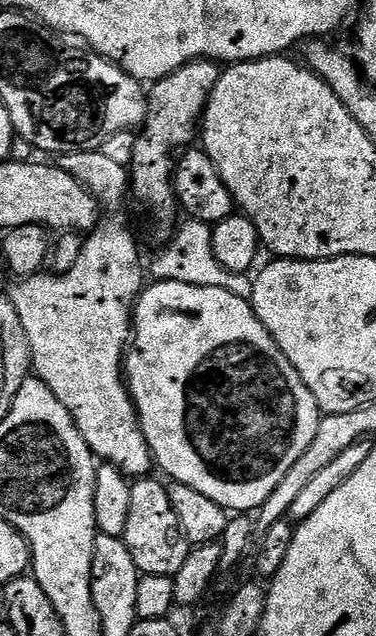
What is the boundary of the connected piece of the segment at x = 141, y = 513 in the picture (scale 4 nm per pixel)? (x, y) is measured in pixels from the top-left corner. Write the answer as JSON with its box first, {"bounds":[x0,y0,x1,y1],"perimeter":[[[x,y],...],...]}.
{"bounds":[124,477,192,578],"perimeter":[[[138,477],[131,482],[132,509],[129,510],[128,529],[124,538],[128,553],[132,553],[132,561],[136,561],[142,575],[168,578],[180,573],[184,561],[188,561],[192,545],[180,529],[176,509],[172,507],[166,492],[167,484],[154,478]]]}

